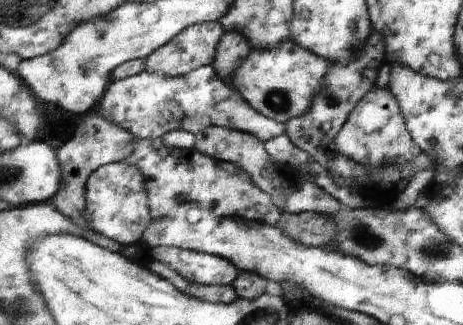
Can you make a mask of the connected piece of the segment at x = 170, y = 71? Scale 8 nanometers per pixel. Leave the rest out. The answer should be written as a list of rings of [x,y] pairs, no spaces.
[[[197,23],[197,25],[187,27],[181,34],[167,43],[165,46],[155,50],[149,58],[145,58],[145,71],[155,73],[155,75],[166,75],[167,77],[181,77],[194,70],[198,70],[201,65],[212,65],[217,43],[225,37],[225,29],[221,23]]]

